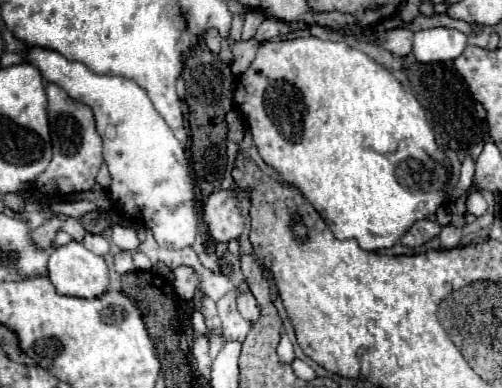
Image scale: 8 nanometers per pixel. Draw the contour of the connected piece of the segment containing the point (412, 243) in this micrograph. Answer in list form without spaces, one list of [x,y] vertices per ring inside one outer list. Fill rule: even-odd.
[[[422,219],[422,221],[416,221],[410,231],[402,237],[402,245],[404,247],[420,247],[424,243],[428,243],[430,239],[438,237],[440,235],[440,225],[436,221],[430,221],[430,219]]]

